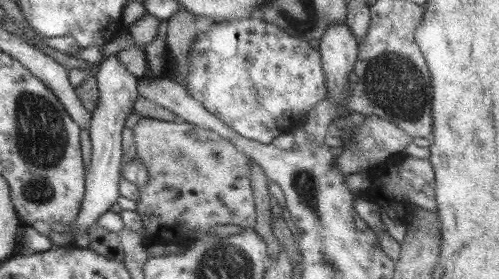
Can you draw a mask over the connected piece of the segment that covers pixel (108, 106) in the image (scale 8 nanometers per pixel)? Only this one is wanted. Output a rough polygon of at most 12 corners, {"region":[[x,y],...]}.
{"region":[[116,54],[97,72],[93,158],[75,239],[120,196],[122,131],[140,78]]}

